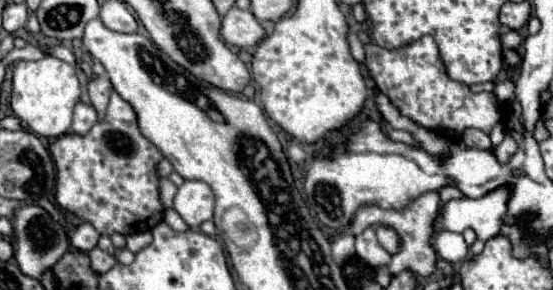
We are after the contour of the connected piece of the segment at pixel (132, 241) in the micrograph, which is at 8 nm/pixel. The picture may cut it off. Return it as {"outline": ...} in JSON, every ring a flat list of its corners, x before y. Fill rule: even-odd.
{"outline":[[145,231,145,233,135,233,135,235,127,235,127,249,133,251,133,253,137,253,137,251,141,251,145,245,149,245,151,239,153,239,153,237,151,237,149,231]]}

